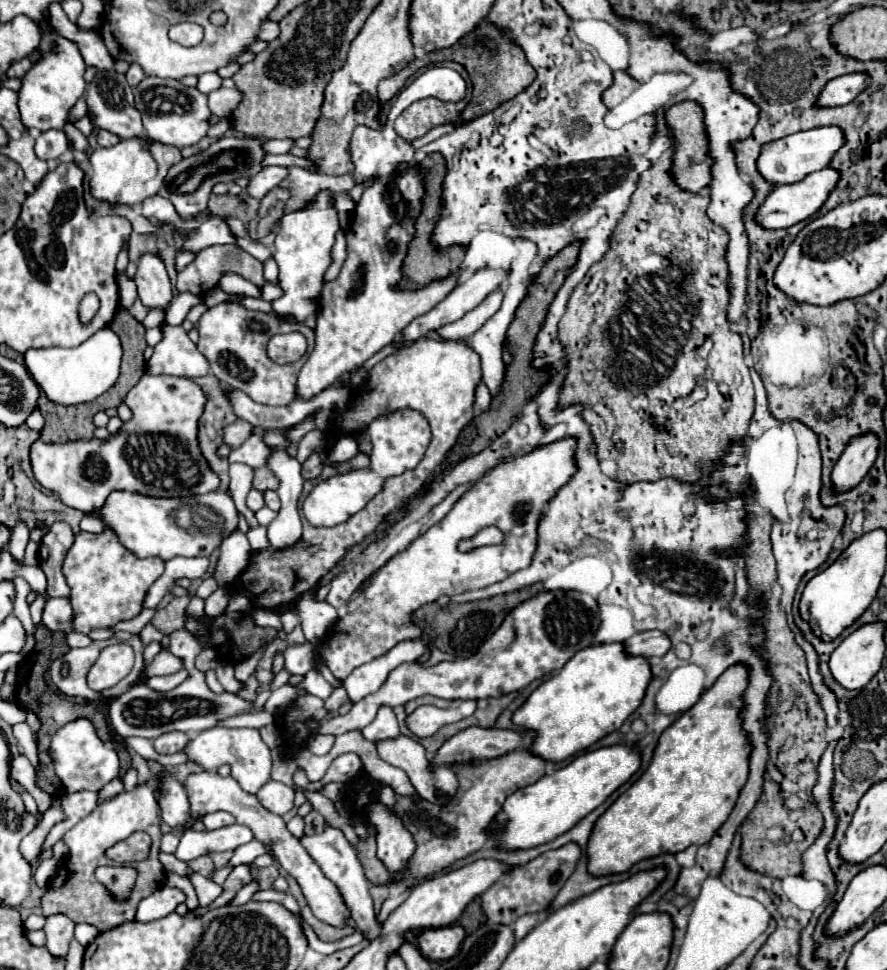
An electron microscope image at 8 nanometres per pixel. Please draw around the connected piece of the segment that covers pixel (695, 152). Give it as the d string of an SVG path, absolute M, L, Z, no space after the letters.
M682 101L666 111L666 119L672 129L672 137L676 145L674 167L672 167L672 173L676 175L676 183L688 191L700 191L708 187L708 183L712 181L712 157L708 155L710 143L704 127L704 109L696 101Z

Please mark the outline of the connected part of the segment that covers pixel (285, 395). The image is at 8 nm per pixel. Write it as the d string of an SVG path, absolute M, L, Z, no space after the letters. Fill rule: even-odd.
M220 303L216 307L210 307L200 323L200 341L198 341L198 351L208 359L210 363L210 373L218 377L224 385L236 387L244 391L250 399L256 403L264 405L288 405L296 401L296 375L300 367L306 363L308 355L314 349L314 331L306 325L296 325L296 323L280 323L276 317L260 313L260 311L250 311L242 307L240 303ZM298 331L306 337L308 341L308 351L306 355L296 361L294 365L278 365L272 363L266 355L266 343L268 337L276 333L290 333Z

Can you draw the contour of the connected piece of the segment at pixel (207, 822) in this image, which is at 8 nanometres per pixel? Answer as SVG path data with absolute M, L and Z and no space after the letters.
M216 811L216 813L204 817L204 827L206 827L206 829L220 829L220 827L232 825L234 821L236 821L234 815L228 815L226 811Z

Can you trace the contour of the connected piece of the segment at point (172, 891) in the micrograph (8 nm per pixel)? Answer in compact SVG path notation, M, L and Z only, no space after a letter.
M164 885L164 887L160 887L160 891L154 891L148 899L140 901L138 911L136 911L136 919L146 923L146 921L166 917L168 913L172 913L184 901L186 901L184 891Z

